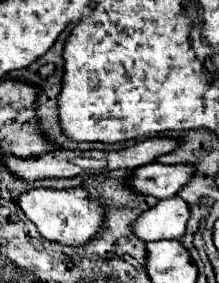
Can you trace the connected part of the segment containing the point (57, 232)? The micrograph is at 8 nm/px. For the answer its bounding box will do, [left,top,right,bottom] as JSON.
[16,187,106,247]

